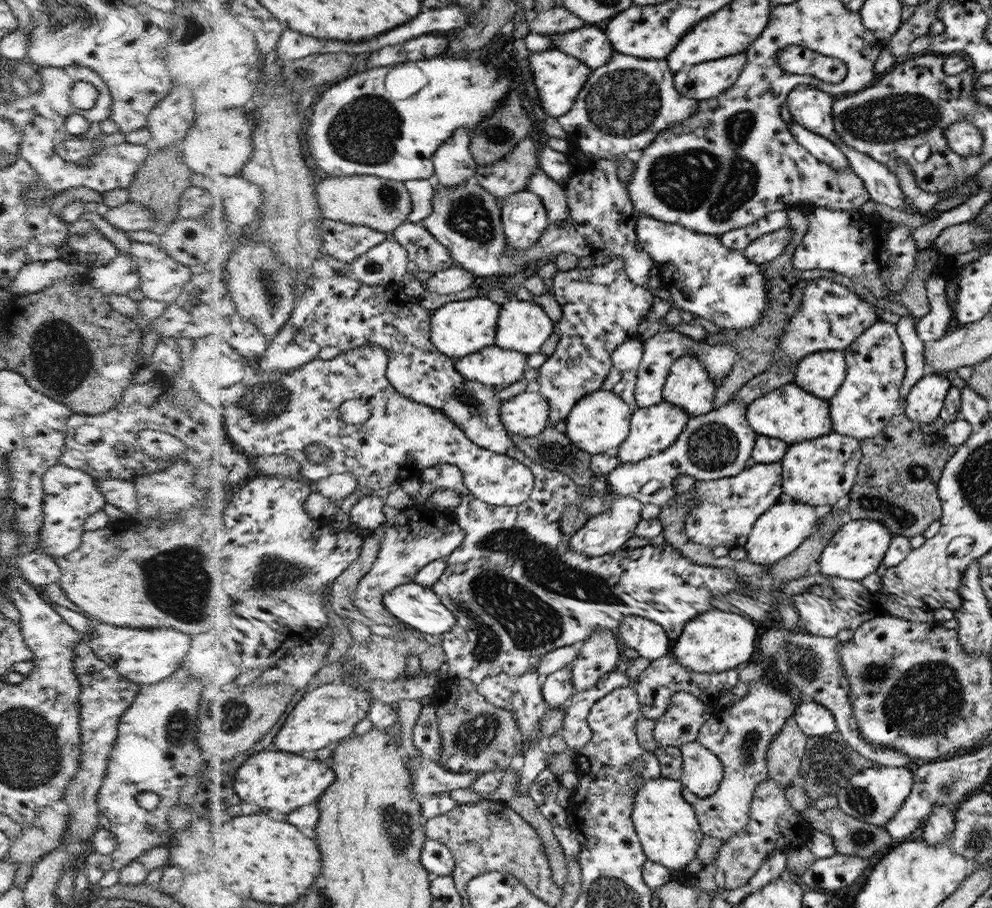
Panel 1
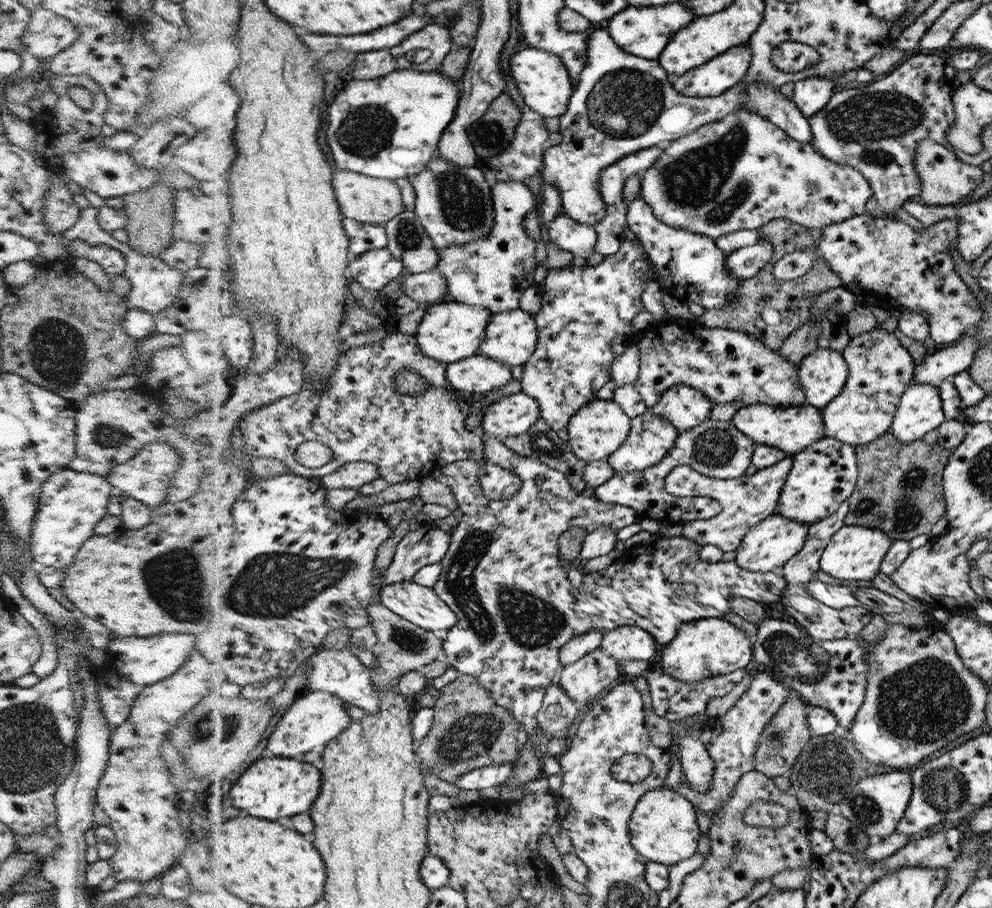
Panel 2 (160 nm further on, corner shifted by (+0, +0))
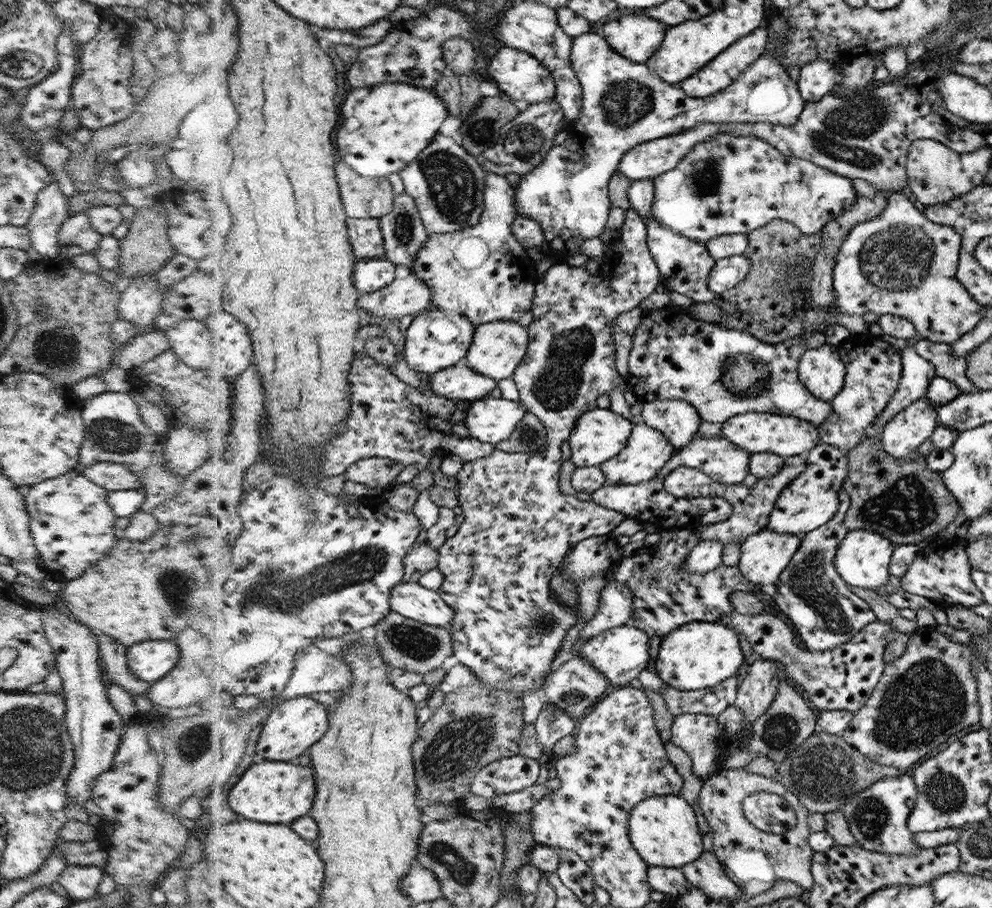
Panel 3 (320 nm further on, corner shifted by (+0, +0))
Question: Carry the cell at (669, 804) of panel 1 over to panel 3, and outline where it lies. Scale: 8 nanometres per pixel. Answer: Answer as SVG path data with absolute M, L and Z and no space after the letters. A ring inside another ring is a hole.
M670 794L664 796L652 796L647 798L648 802L640 801L636 804L636 810L632 813L632 842L636 842L636 850L640 850L640 855L654 866L664 868L681 868L694 862L702 854L702 836L696 824L696 814L690 808L687 800L682 800L680 794Z

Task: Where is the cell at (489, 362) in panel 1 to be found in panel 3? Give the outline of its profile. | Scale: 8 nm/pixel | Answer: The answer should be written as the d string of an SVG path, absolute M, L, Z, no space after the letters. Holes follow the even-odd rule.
M465 363L436 373L431 378L431 387L440 396L456 401L477 401L496 388L498 380L478 374Z

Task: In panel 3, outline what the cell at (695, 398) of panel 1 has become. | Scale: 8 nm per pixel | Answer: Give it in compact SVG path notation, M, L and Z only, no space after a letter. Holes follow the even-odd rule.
M656 400L644 403L640 421L659 430L674 446L674 450L688 446L702 424L699 413L685 400Z

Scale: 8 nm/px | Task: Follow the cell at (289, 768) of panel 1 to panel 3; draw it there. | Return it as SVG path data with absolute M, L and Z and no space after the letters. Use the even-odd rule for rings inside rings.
M270 761L256 764L248 770L248 776L232 791L232 806L236 812L244 814L256 822L272 824L290 824L312 812L318 794L315 769L300 766L298 762Z

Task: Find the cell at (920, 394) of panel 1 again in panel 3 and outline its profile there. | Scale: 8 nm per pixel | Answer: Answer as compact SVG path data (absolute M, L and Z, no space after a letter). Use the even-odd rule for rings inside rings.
M924 396L884 425L880 441L888 454L894 458L904 458L931 438L937 426L935 405Z

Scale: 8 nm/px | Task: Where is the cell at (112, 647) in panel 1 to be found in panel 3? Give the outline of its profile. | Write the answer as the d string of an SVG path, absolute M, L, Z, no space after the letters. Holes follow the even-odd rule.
M148 640L127 647L127 665L134 676L150 684L166 676L179 661L175 640Z

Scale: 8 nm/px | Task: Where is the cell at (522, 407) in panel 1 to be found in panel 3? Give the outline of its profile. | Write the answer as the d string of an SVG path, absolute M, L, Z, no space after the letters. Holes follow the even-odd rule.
M485 396L470 403L462 422L468 428L470 438L495 445L515 432L526 412L521 401Z

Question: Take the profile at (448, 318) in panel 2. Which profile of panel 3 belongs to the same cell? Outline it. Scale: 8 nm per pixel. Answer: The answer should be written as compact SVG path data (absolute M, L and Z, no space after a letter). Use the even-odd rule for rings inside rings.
M430 308L415 317L406 332L405 359L419 375L422 373L435 375L440 371L451 369L462 364L467 357L468 349L474 340L475 328L476 326L467 316Z

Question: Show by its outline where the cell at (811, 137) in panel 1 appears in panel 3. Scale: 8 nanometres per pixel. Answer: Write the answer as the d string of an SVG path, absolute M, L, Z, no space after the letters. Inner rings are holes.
M588 32L574 38L574 44L571 46L571 68L574 69L576 77L578 78L582 87L582 113L576 121L572 121L570 125L566 124L566 132L568 133L568 141L565 144L556 146L553 148L545 158L545 161L538 166L538 168L531 170L530 173L521 175L520 182L516 185L515 194L515 207L518 209L518 213L526 217L526 219L532 219L538 222L540 229L543 232L544 240L541 248L546 254L547 258L550 259L552 265L560 265L562 262L566 263L569 256L577 254L579 252L579 246L583 240L587 238L596 238L604 232L606 223L608 222L608 216L610 210L613 208L610 199L610 177L614 174L615 170L619 168L620 162L623 160L623 155L634 149L634 146L644 144L644 142L650 142L656 140L656 138L664 138L672 136L671 134L678 134L682 130L694 128L699 122L704 124L730 124L730 123L767 123L772 126L794 126L796 122L800 120L800 116L805 109L806 102L799 91L799 84L792 81L785 66L781 63L779 58L783 58L781 48L787 40L784 37L778 37L771 48L765 51L762 56L758 57L744 72L743 74L732 84L730 87L724 88L717 94L705 97L705 98L694 98L685 94L679 86L672 86L660 79L656 75L651 67L638 62L632 62L631 59L624 58L619 54L616 54L611 46L608 46L607 39L602 34Z

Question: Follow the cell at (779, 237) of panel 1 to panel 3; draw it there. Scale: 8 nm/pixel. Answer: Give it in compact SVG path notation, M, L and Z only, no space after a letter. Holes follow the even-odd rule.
M743 255L715 260L710 272L710 289L716 295L730 290L747 276L751 269L749 260Z

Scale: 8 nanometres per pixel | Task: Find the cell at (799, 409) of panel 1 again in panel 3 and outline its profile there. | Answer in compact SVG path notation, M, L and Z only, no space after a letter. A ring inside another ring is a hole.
M749 412L739 414L721 424L721 436L733 442L748 454L770 452L783 458L803 456L820 443L818 428L811 422L795 416L770 414L768 412Z

